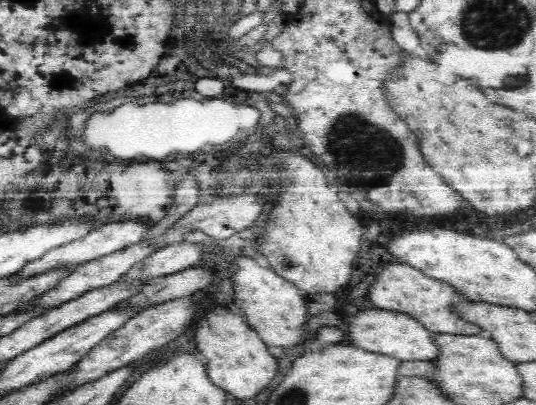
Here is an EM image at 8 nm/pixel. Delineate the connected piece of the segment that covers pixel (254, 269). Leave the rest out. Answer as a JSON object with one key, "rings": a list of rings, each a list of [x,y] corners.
{"rings":[[[238,254],[234,258],[232,266],[234,274],[232,286],[234,288],[233,300],[247,323],[257,332],[259,338],[267,346],[286,347],[294,345],[304,337],[304,322],[308,319],[306,307],[301,289],[293,282],[286,280],[283,276],[276,274],[270,267],[262,268],[256,260],[244,254]]]}

